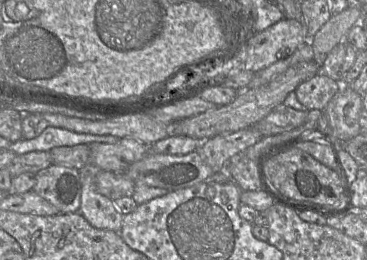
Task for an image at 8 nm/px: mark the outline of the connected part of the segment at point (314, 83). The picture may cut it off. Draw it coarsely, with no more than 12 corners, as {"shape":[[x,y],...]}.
{"shape":[[324,74],[295,90],[307,110],[324,111],[342,84]]}

